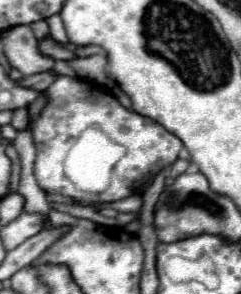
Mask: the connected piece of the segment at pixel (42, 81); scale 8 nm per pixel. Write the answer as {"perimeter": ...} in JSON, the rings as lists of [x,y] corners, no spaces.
{"perimeter":[[[37,73],[37,75],[33,75],[33,77],[23,77],[21,81],[17,81],[21,87],[27,87],[27,89],[35,89],[35,91],[39,91],[39,93],[43,93],[53,81],[55,81],[55,77],[57,75],[53,75],[53,73]]]}

